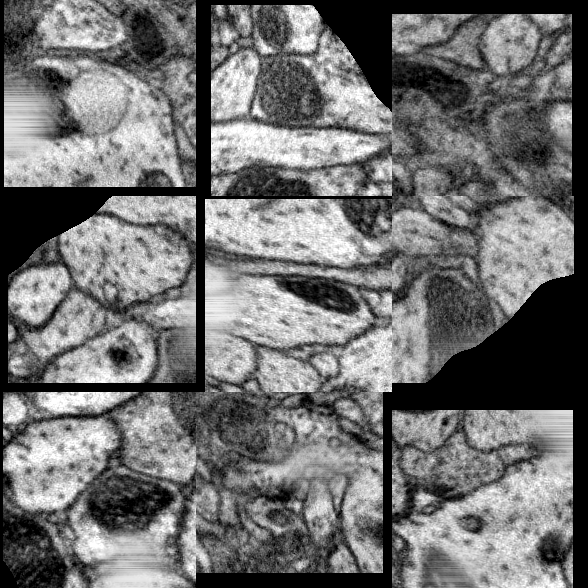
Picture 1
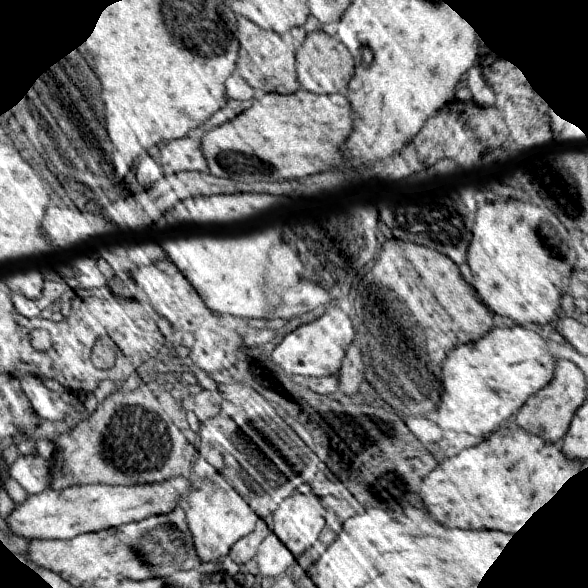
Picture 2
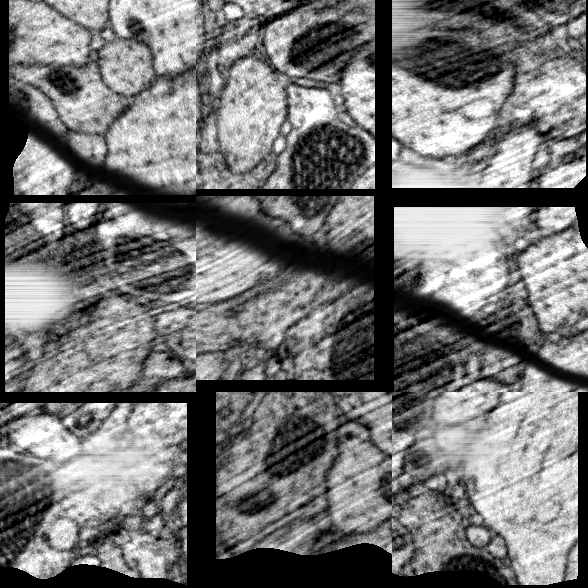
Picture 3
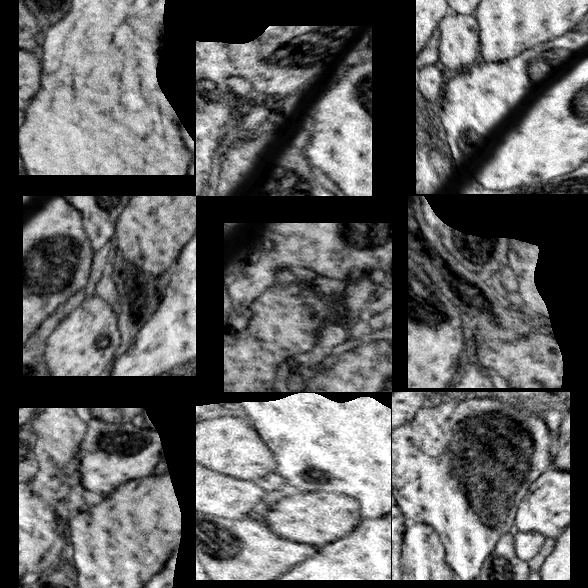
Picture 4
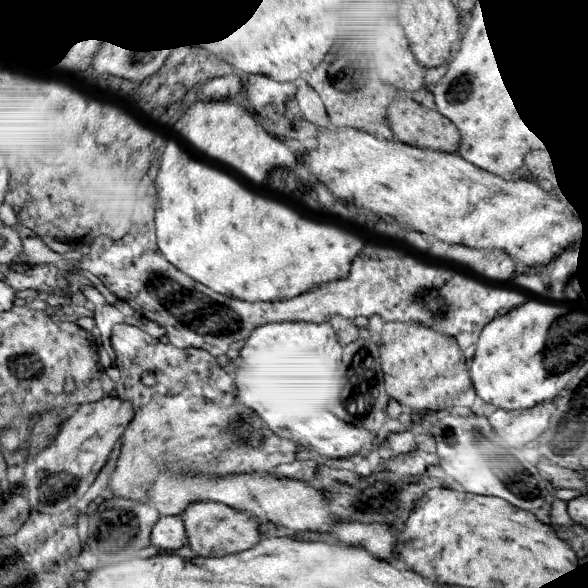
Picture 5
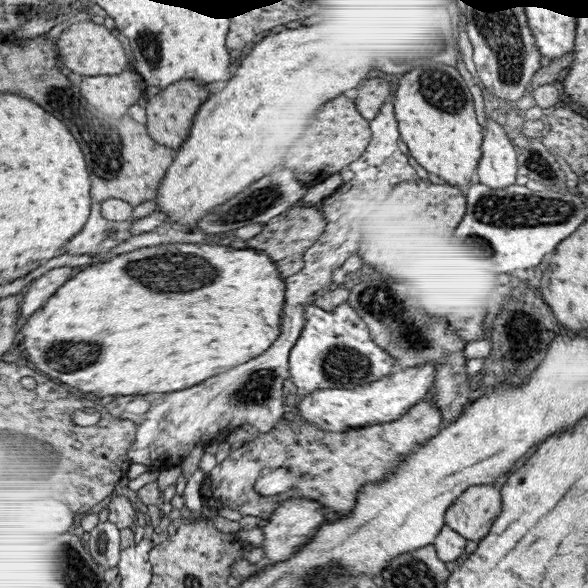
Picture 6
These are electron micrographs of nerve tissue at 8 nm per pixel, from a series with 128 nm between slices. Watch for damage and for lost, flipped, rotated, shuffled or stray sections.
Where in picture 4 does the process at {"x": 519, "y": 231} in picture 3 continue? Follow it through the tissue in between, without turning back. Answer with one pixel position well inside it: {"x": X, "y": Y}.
{"x": 57, "y": 433}

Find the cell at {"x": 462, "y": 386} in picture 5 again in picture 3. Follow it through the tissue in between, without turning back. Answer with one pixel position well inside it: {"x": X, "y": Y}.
{"x": 369, "y": 221}

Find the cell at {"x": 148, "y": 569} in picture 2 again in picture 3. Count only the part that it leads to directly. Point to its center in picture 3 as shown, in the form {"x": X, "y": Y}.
{"x": 371, "y": 485}

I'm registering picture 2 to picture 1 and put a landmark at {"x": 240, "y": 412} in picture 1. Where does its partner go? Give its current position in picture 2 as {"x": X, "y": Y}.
{"x": 159, "y": 380}

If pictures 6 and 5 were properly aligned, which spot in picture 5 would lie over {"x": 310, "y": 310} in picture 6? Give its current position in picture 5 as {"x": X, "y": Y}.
{"x": 324, "y": 304}

